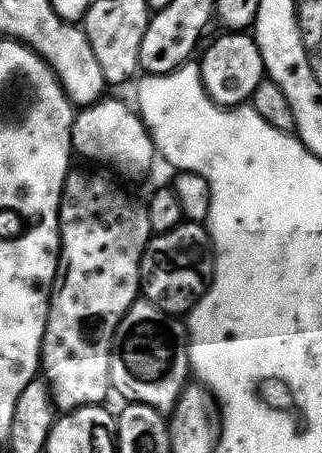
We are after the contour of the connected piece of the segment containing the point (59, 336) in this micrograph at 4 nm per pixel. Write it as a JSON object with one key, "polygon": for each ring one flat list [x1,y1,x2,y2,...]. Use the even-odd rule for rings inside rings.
{"polygon":[[70,171,63,198,61,199,61,271,57,274,57,287,53,290,53,301,49,304,49,321,47,330,43,338,41,347,41,366,43,369,43,379,49,385,53,402,61,414,78,412,81,408,92,408,106,403,109,392,114,391,113,386,113,362,115,359,115,345,119,340,121,323,126,314,133,311,139,297,143,292,143,265,145,263,145,252,149,249,149,242,155,233,151,226,148,203,136,200,129,192,124,192,113,180,108,180,105,176,100,176,97,172,77,172]]}

